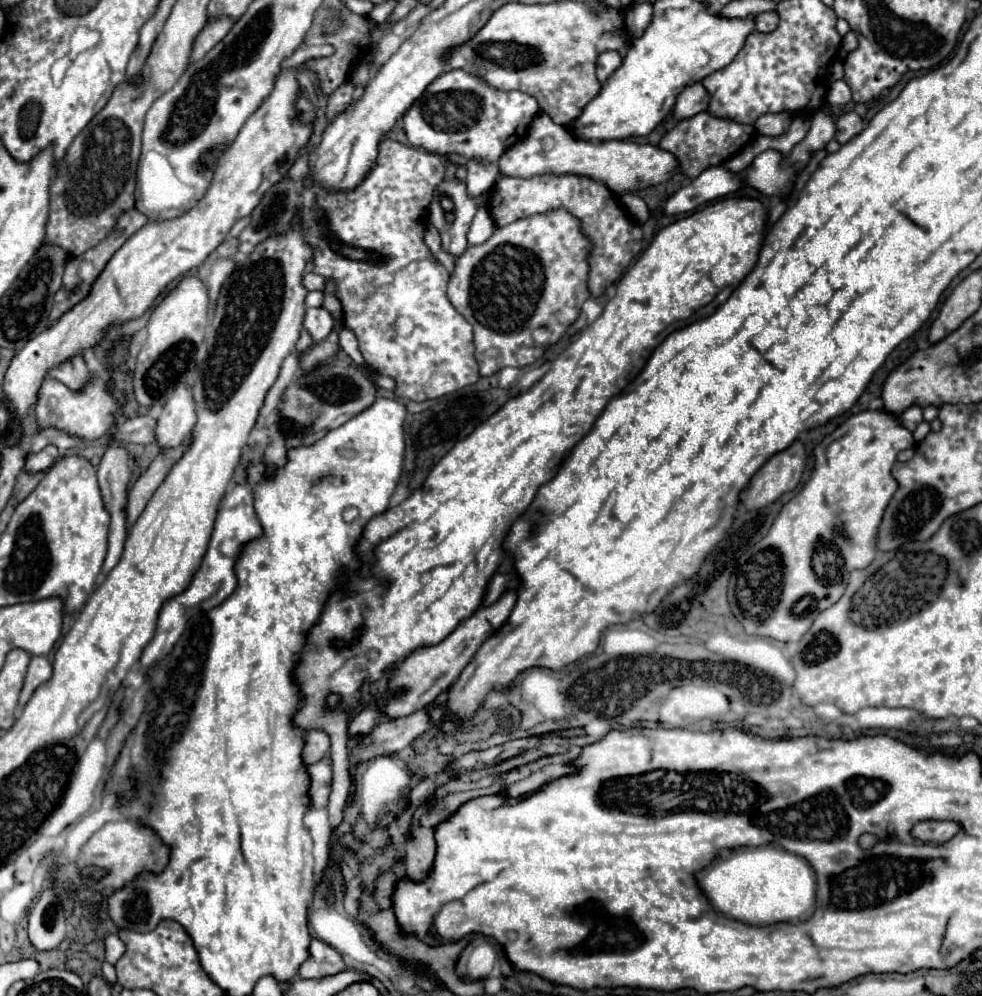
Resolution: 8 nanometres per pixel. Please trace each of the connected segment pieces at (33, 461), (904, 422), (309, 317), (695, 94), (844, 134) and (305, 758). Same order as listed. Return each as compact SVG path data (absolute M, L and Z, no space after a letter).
M46 445L40 453L34 453L26 459L28 471L44 471L58 459L58 449L54 445Z
M916 405L908 407L908 409L900 415L900 425L906 427L906 429L910 429L910 431L914 431L920 421L922 421L922 409L916 407Z
M324 307L308 309L306 317L304 317L304 327L312 333L312 337L316 337L316 341L322 341L332 331L334 319L332 319L332 315Z
M702 83L690 85L690 87L684 89L684 93L680 93L680 97L676 99L674 117L676 117L678 121L680 121L680 119L694 117L694 115L706 111L706 109L708 109L708 103L710 103L710 93L708 93L708 89L706 89Z
M844 113L838 121L836 121L836 141L840 145L848 143L852 137L856 137L860 131L864 129L862 119L856 113Z
M308 731L306 735L302 735L304 739L304 749L302 749L302 763L304 765L312 765L316 761L320 761L326 751L330 751L330 741L328 735L322 731Z

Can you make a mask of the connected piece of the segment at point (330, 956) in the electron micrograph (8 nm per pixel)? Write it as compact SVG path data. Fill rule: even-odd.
M312 939L310 959L300 967L298 975L302 979L320 979L320 977L335 975L345 969L347 966L340 953L336 953L336 949L332 949L330 945L324 945L322 941Z

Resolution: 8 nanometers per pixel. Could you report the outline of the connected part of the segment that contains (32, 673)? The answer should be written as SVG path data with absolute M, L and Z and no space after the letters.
M34 655L34 657L30 659L30 665L28 665L28 673L26 673L26 679L24 679L24 689L22 689L22 693L20 693L20 703L18 703L18 707L24 707L26 701L32 697L34 689L36 689L40 683L48 681L50 677L52 677L52 665L50 665L50 661L48 661L44 655Z

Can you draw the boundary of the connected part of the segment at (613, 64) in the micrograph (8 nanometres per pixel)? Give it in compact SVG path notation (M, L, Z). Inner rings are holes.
M616 51L602 53L600 59L598 59L598 79L600 79L600 83L604 83L620 67L620 63L622 63L620 53L616 53Z

